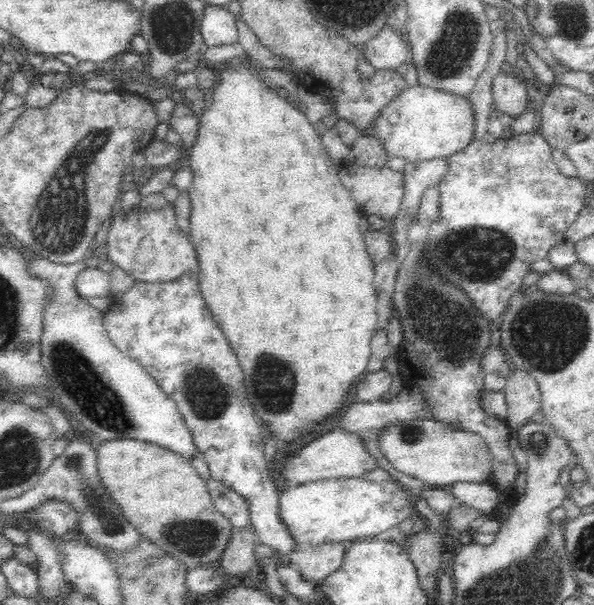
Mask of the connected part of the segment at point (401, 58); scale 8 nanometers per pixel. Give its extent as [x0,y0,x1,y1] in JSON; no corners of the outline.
[363,24,411,69]

